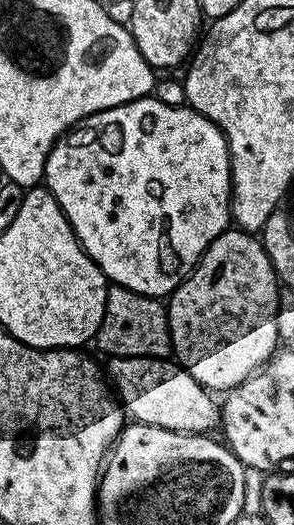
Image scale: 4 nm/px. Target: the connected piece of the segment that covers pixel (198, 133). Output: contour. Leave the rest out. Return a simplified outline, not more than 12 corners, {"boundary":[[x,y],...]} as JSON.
{"boundary":[[90,114],[42,181],[112,283],[160,300],[231,216],[219,127]]}

